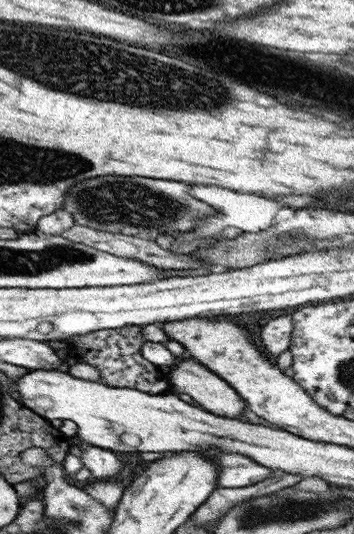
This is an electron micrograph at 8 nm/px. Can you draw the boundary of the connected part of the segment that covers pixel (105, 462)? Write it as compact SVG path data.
M71 437L71 441L72 445L81 450L80 461L90 471L90 480L119 477L122 464L117 460L115 453L83 443L77 438Z

